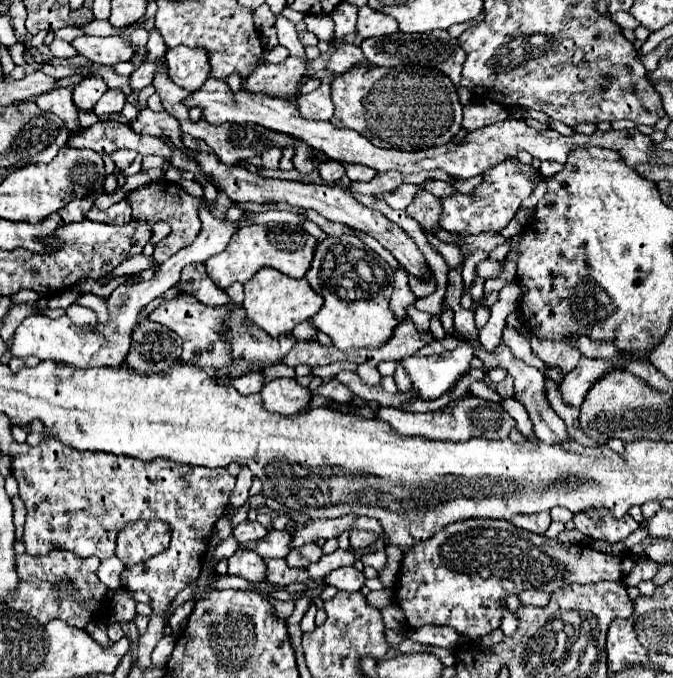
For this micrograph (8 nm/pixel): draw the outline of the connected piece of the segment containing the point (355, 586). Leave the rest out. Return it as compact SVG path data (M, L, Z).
M346 565L346 567L340 567L332 573L328 573L328 577L324 577L324 583L326 585L332 585L340 591L360 591L362 585L364 585L364 575L362 571L358 571L354 565Z

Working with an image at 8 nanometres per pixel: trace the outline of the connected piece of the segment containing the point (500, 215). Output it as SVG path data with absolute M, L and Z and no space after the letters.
M506 159L482 173L482 181L474 187L472 195L454 193L450 197L444 197L438 223L444 231L458 235L502 231L518 211L520 203L534 191L538 181L542 181L542 173L538 169L534 169L532 165L522 165L518 159Z

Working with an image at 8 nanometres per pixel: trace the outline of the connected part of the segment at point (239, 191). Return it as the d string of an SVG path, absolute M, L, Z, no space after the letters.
M180 149L182 157L196 161L200 173L204 179L210 179L216 189L224 191L232 201L244 203L244 201L256 201L256 203L290 203L296 207L304 209L314 209L328 221L338 221L348 227L354 227L358 231L364 231L372 235L384 249L388 249L404 269L414 275L420 281L426 281L430 277L430 267L422 255L422 251L416 247L416 243L390 219L386 219L382 213L364 207L356 199L352 199L344 189L328 183L300 183L300 181L280 181L280 179L268 179L258 173L250 173L240 165L224 165L214 153L204 153L204 151L190 151L190 149Z

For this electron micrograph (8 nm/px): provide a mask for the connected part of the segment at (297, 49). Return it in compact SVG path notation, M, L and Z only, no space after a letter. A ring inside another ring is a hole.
M278 15L274 26L277 29L280 45L284 45L284 47L290 51L290 55L298 55L298 57L302 55L302 57L304 57L304 61L306 61L306 65L310 65L310 59L308 59L308 57L306 57L306 53L304 53L304 47L302 47L300 39L298 39L298 31L296 31L294 23L292 23L292 21L288 21L286 17Z

